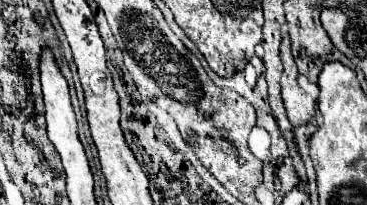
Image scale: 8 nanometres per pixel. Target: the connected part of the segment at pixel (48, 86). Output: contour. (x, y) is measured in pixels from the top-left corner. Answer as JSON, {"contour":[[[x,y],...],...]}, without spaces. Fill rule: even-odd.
{"contour":[[[43,47],[41,49],[41,59],[39,59],[39,71],[41,71],[41,85],[43,85],[43,99],[45,99],[45,119],[47,119],[47,133],[51,143],[55,145],[61,161],[63,161],[63,169],[67,177],[73,177],[73,181],[81,181],[81,177],[93,177],[91,169],[89,169],[89,161],[85,157],[85,149],[77,137],[77,121],[75,121],[75,113],[71,107],[71,99],[69,99],[69,85],[67,79],[63,77],[55,55],[51,51],[51,47]]]}

